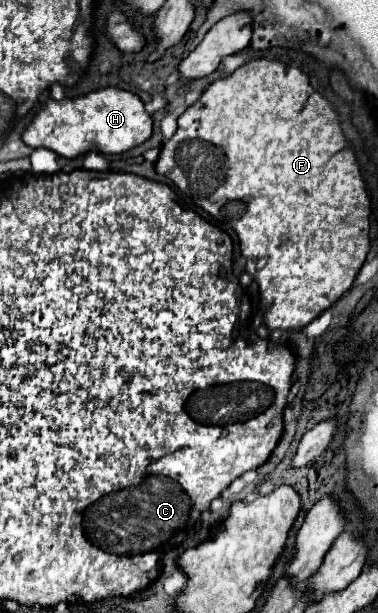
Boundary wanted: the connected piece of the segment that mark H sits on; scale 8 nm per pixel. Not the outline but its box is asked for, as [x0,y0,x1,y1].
[23,88,153,158]

